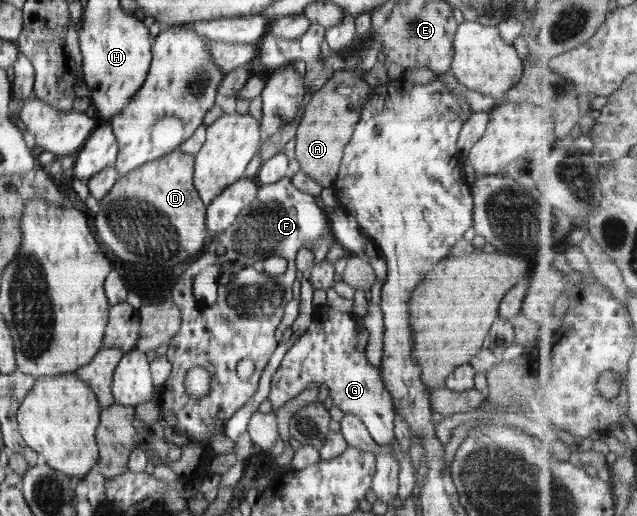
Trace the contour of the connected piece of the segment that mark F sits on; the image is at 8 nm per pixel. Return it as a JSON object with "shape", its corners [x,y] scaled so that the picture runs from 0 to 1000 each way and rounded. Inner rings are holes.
{"shape":[[[446,341],[435,353],[408,359],[402,386],[391,399],[380,403],[367,432],[334,461],[330,486],[323,486],[314,502],[305,506],[279,541],[270,564],[270,583],[273,593],[283,599],[284,634],[270,657],[265,657],[261,692],[270,707],[270,721],[254,750],[256,773],[251,775],[254,781],[250,781],[250,789],[275,800],[279,822],[273,829],[298,855],[317,855],[327,841],[339,843],[342,822],[353,826],[355,816],[402,764],[411,715],[421,707],[421,698],[436,669],[432,640],[444,618],[446,595],[460,579],[458,552],[469,541],[463,498],[480,471],[505,459],[512,440],[516,440],[515,419],[512,409],[496,395],[496,382],[462,362],[455,343]],[[330,514],[347,514],[347,533],[342,541],[341,583],[323,595],[306,583],[301,552],[311,529]],[[383,696],[399,700],[399,721],[389,736],[374,733],[369,713]],[[301,711],[319,711],[330,727],[328,758],[316,773],[297,769],[289,742],[292,723]]]}

